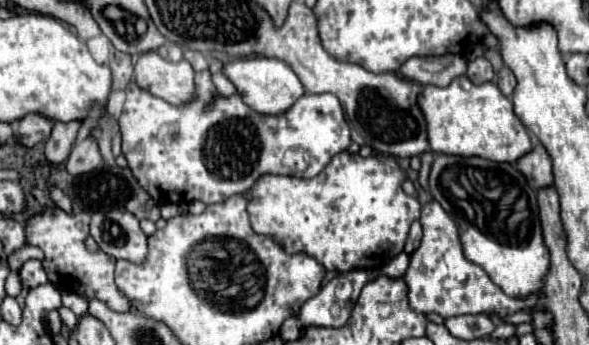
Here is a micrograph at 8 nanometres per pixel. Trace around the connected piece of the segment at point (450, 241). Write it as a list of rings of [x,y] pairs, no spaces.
[[[429,201],[427,205],[423,205],[419,221],[423,225],[423,241],[419,249],[411,255],[411,265],[403,277],[409,287],[409,305],[415,311],[437,313],[443,319],[465,313],[489,315],[491,311],[499,313],[499,317],[505,317],[537,305],[535,295],[527,299],[513,299],[505,295],[503,289],[499,289],[479,265],[465,259],[457,225],[437,201]]]

